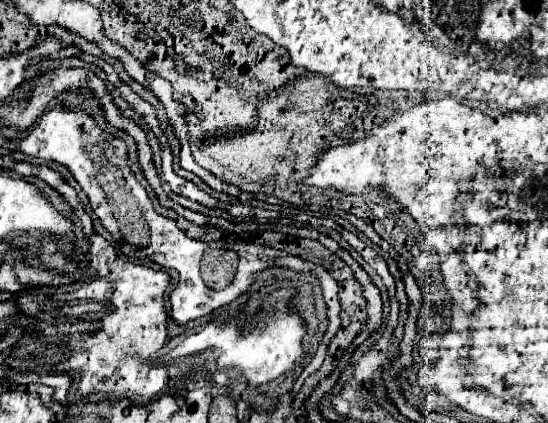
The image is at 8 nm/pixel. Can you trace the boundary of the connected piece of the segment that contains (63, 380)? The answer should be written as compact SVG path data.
M47 375L47 386L50 386L54 393L52 399L56 402L63 402L63 396L67 396L68 390L74 380L70 375Z

